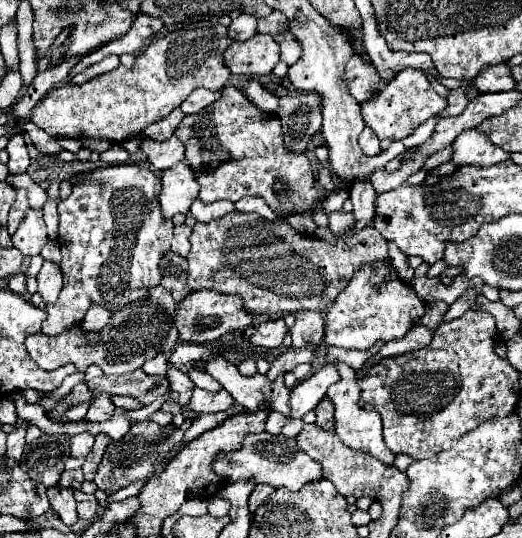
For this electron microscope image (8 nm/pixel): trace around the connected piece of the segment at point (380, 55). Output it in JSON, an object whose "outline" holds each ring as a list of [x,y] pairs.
{"outline":[[[375,18],[363,22],[363,46],[365,46],[365,50],[367,50],[369,60],[375,64],[377,72],[379,72],[385,80],[391,80],[393,76],[397,76],[399,70],[410,67],[420,71],[430,72],[448,89],[469,85],[468,80],[461,81],[444,77],[438,78],[432,59],[427,53],[393,52],[393,50],[389,50],[385,38],[381,38],[379,32],[377,32],[377,22],[375,22]]]}

